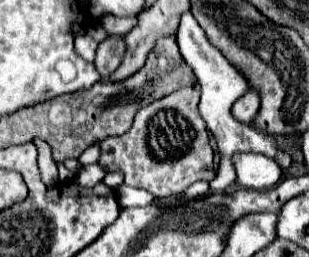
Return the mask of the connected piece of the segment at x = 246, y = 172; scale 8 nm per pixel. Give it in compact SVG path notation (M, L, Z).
M234 153L230 157L236 181L246 189L270 189L280 181L280 167L262 153Z

